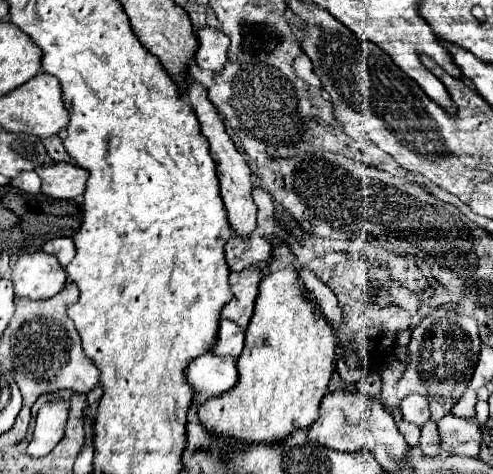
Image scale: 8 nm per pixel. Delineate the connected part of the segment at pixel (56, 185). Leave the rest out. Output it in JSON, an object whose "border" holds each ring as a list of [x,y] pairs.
{"border":[[[55,162],[35,170],[43,178],[43,194],[61,200],[73,200],[85,192],[89,172],[71,162]]]}

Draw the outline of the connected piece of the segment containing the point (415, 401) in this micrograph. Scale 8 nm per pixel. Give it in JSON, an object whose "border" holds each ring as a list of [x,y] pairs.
{"border":[[[409,394],[401,402],[401,414],[403,414],[403,420],[413,422],[417,426],[423,426],[431,418],[427,398],[419,396],[419,394]]]}

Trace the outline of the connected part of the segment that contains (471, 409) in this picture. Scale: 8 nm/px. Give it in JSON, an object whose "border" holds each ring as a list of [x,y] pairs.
{"border":[[[467,390],[459,402],[453,406],[453,414],[459,418],[473,418],[475,416],[475,404],[477,404],[477,394],[473,390]]]}

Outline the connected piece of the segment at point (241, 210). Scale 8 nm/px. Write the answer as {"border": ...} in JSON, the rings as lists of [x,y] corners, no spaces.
{"border":[[[193,78],[187,80],[187,98],[191,102],[191,106],[195,108],[195,114],[197,114],[197,120],[201,124],[201,134],[207,138],[209,142],[209,152],[211,152],[211,158],[215,162],[215,168],[217,168],[217,178],[219,178],[219,188],[221,188],[221,198],[223,198],[223,204],[225,204],[225,210],[227,210],[227,220],[229,220],[229,226],[233,228],[233,232],[241,238],[247,238],[255,228],[257,228],[257,222],[255,222],[255,214],[257,214],[257,206],[251,198],[251,170],[243,158],[243,154],[237,152],[235,144],[231,142],[231,138],[227,136],[225,132],[225,126],[223,126],[223,120],[219,118],[215,106],[209,102],[207,98],[207,90],[201,88]]]}

